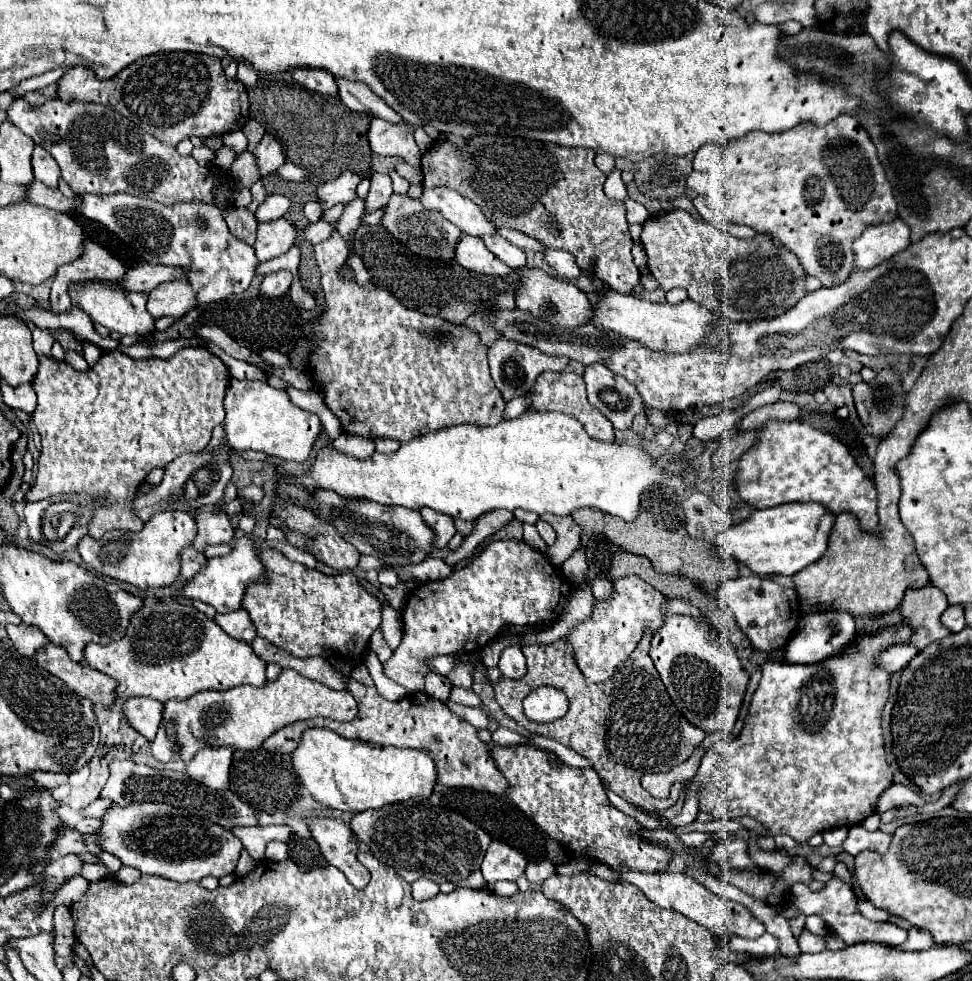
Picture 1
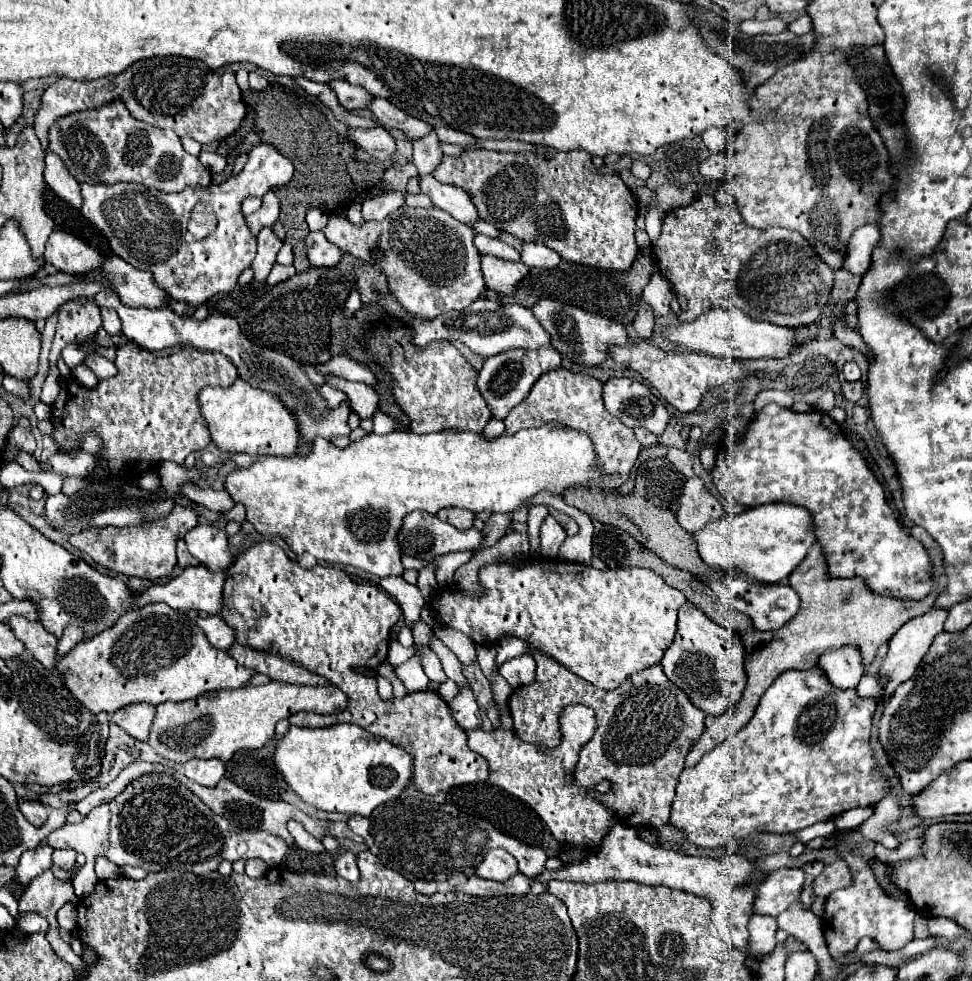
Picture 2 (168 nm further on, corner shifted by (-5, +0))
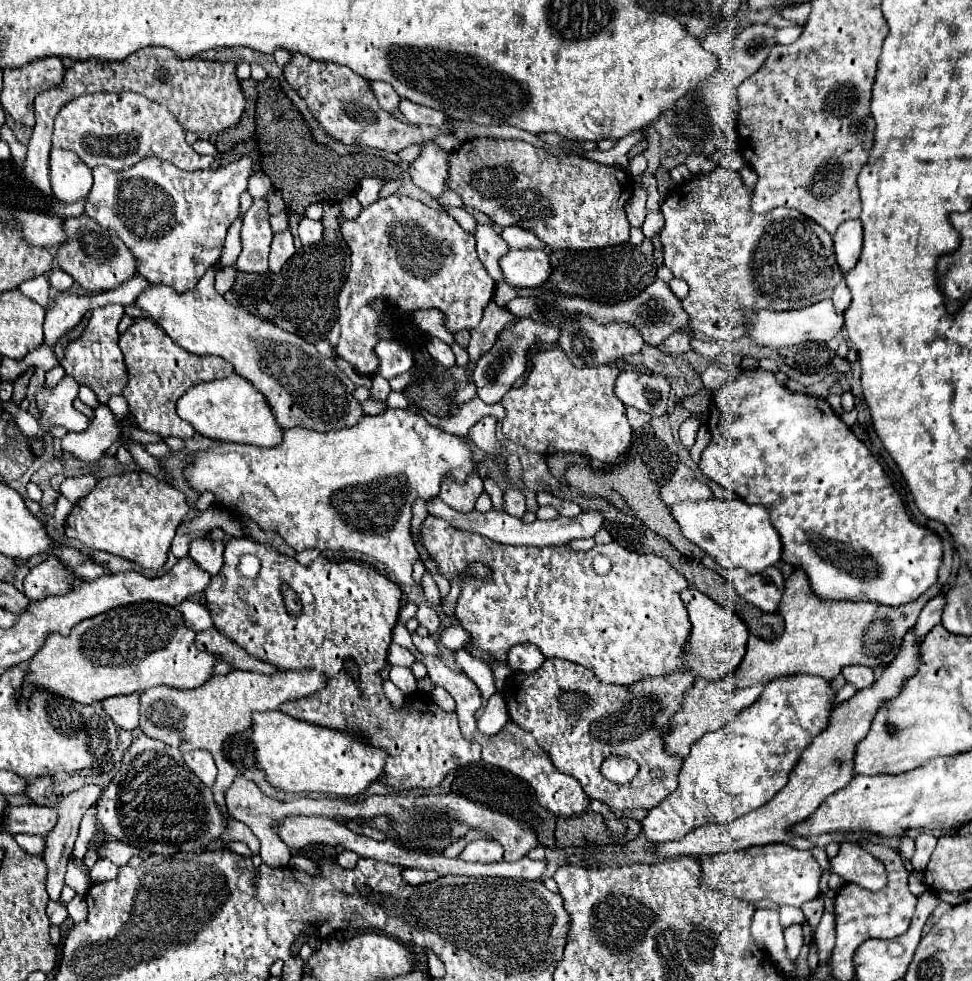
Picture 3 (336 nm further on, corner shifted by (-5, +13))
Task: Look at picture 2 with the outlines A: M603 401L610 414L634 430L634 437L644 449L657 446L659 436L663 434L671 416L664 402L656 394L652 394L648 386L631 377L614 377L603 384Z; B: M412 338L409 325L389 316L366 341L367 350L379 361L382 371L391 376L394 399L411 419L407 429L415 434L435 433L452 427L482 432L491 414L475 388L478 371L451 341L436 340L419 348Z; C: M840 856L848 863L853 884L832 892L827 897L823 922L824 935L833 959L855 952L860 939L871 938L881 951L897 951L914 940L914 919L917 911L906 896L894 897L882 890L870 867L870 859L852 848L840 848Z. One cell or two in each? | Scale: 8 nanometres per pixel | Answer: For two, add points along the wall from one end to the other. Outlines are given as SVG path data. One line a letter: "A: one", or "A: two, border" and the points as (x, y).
A: two, border (632, 428), (637, 426), (646, 427), (658, 437)
B: one
C: one

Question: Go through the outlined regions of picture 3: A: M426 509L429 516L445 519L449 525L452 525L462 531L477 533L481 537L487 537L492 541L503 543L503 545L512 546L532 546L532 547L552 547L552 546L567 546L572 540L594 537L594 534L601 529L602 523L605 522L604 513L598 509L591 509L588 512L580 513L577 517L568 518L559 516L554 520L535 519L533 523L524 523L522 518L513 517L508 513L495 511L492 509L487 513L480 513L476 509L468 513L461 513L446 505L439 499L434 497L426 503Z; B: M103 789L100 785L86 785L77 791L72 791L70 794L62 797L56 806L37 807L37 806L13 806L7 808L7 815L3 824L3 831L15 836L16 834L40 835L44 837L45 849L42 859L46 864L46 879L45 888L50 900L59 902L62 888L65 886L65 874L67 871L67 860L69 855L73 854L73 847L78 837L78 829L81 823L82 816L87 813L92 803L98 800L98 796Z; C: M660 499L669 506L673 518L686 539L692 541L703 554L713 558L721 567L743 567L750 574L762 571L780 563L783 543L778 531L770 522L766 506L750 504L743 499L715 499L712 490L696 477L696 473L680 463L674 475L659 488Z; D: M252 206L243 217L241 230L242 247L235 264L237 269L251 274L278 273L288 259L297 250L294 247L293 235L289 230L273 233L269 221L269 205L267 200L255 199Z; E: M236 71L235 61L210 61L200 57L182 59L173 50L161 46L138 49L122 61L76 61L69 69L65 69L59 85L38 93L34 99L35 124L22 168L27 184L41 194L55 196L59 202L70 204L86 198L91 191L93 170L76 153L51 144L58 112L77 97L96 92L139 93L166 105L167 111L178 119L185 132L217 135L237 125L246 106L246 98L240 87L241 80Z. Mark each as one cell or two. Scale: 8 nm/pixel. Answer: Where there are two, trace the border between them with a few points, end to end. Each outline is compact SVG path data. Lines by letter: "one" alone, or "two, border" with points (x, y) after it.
A: one
B: two, border (54, 806), (58, 815), (57, 822), (45, 835), (45, 838)
C: two, border (712, 498), (688, 500), (669, 506)
D: two, border (274, 233), (268, 249), (269, 271)
E: two, border (53, 147), (49, 151), (48, 156), (48, 178), (53, 195)

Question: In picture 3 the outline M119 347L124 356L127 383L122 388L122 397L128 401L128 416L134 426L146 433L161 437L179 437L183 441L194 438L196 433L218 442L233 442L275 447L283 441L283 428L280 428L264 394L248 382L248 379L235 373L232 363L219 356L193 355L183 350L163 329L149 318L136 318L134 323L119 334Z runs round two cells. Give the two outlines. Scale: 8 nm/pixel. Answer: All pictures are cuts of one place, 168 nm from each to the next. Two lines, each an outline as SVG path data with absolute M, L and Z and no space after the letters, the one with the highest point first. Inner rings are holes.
M136 318L126 332L119 334L119 347L127 375L121 394L128 401L128 416L138 429L161 437L179 437L184 442L194 438L194 427L178 416L178 399L196 384L223 379L235 373L234 365L219 356L199 356L183 350L149 318Z
M236 373L223 379L203 381L191 387L178 399L176 411L184 421L191 423L200 436L218 442L270 448L283 441L283 428L276 421L264 394L248 382L248 379Z

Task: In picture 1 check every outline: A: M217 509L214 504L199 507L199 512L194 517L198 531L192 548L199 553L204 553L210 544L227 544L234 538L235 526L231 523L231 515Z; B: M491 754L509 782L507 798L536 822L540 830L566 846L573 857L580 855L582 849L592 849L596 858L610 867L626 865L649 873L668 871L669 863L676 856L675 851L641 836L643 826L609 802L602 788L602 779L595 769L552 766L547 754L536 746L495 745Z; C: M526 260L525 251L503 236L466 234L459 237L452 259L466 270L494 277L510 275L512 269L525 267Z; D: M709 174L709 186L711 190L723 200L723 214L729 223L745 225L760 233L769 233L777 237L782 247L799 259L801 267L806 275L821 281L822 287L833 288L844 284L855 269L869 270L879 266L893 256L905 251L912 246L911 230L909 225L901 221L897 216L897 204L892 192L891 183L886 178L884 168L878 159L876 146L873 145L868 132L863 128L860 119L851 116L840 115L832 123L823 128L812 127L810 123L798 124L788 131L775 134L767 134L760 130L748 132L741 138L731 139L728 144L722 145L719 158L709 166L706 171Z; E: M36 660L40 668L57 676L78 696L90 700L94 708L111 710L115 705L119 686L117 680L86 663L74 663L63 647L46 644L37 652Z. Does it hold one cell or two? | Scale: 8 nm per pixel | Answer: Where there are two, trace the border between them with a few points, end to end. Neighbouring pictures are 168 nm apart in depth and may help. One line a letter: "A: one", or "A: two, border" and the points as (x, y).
A: one
B: one
C: two, border (482, 237), (484, 245), (500, 261), (512, 268)
D: two, border (898, 217), (870, 225), (852, 243), (856, 268)
E: one

